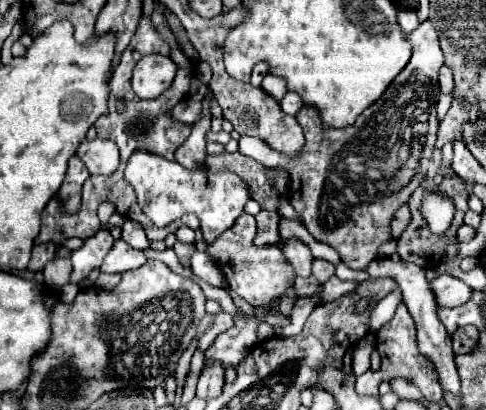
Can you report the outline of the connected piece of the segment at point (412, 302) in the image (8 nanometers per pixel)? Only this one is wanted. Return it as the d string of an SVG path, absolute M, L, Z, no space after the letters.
M380 258L380 260L372 260L370 262L370 278L392 278L400 290L402 290L402 298L416 322L418 328L418 348L420 352L436 366L440 384L444 388L444 392L452 392L458 394L460 390L460 380L458 380L458 372L454 366L454 352L452 352L452 342L442 326L442 322L438 320L438 306L436 306L436 298L426 282L426 274L424 268L416 266L416 264L408 264L402 260L392 260L392 258Z

